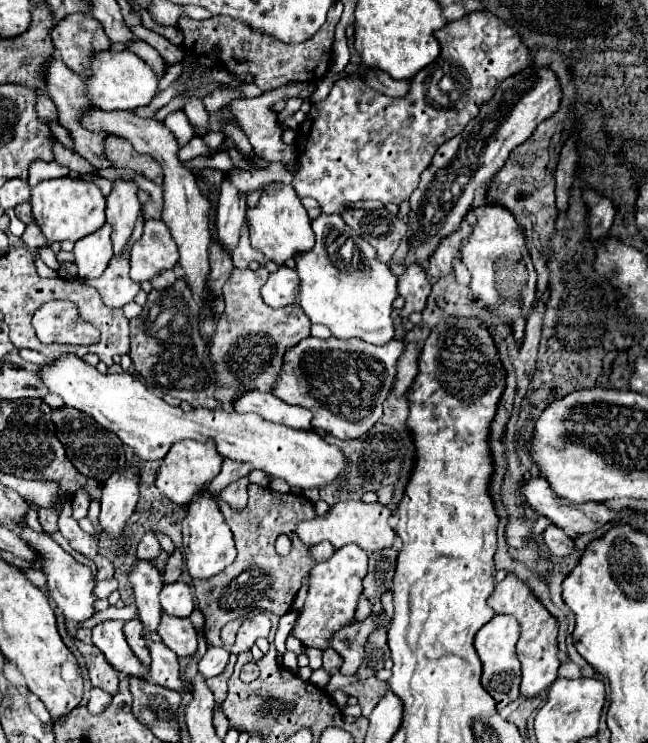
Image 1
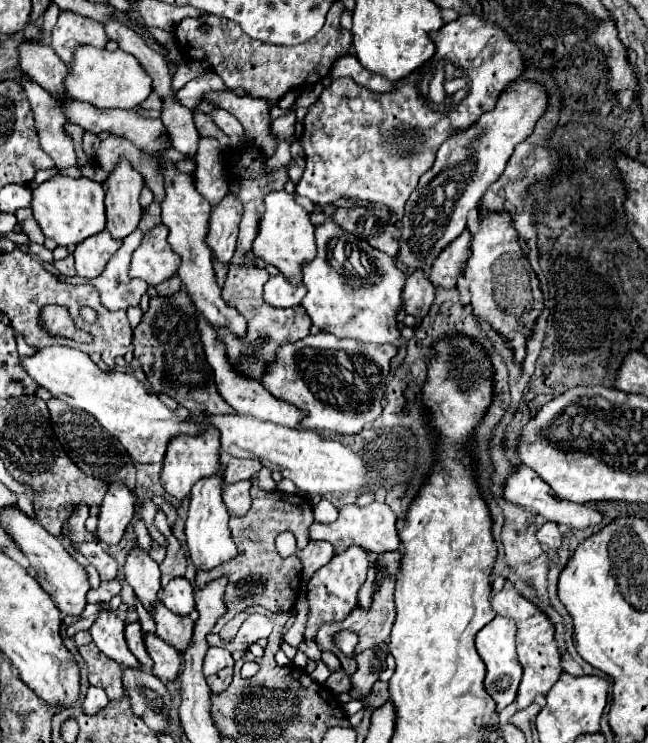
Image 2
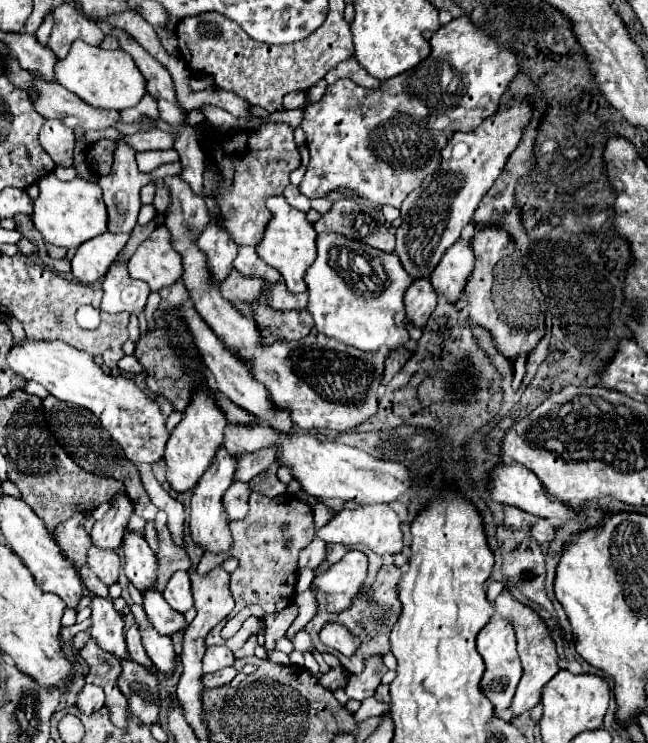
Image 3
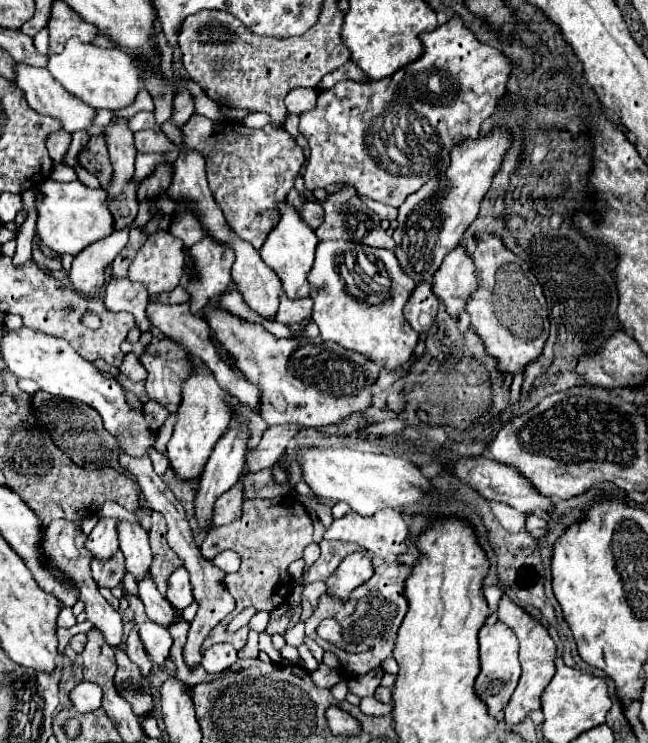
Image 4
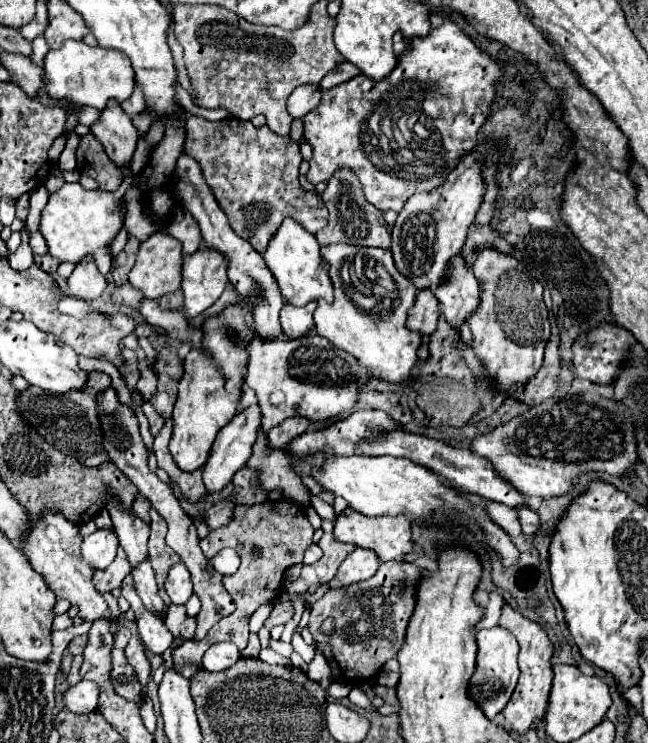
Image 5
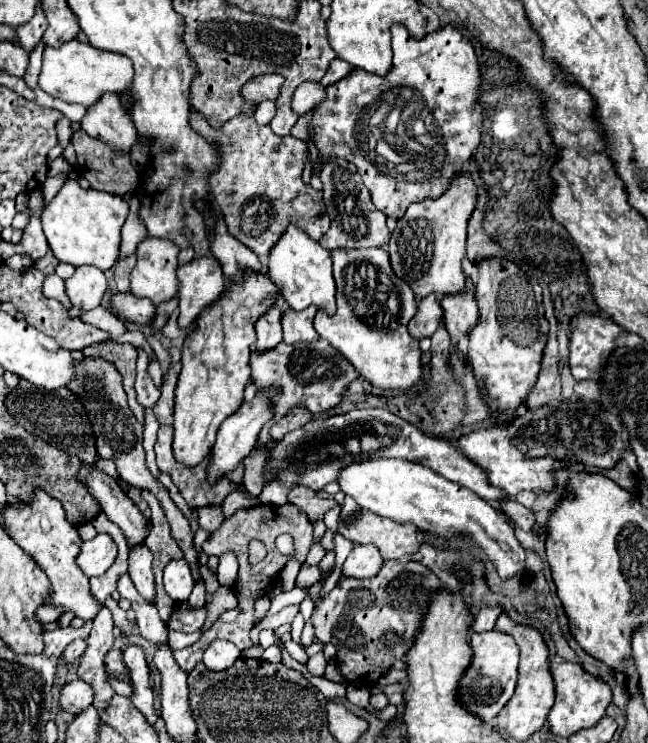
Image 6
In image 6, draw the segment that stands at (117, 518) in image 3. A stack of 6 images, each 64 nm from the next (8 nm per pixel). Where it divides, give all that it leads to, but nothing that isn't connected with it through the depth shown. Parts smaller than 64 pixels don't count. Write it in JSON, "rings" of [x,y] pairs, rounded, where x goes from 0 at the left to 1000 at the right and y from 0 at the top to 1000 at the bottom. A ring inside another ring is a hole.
{"rings":[[[148,719],[142,727],[130,729],[123,738],[123,746],[117,751],[127,770],[142,775],[157,775],[179,751],[179,732],[167,719]]]}

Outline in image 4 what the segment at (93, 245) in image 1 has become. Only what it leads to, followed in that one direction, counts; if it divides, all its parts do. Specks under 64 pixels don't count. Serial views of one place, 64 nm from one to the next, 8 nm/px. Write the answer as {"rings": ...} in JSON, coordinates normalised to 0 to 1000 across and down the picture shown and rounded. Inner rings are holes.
{"rings":[[[198,307],[167,315],[164,320],[145,326],[145,331],[127,336],[127,342],[114,347],[108,361],[111,385],[123,396],[148,396],[160,382],[164,369],[160,363],[173,355],[173,350],[194,331],[194,326],[198,326]]]}

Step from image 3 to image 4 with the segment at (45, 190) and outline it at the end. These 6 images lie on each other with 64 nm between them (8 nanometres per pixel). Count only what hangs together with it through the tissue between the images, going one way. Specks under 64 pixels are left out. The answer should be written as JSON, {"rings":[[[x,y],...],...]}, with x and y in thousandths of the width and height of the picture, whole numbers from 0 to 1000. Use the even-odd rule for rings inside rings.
{"rings":[[[74,240],[71,245],[65,245],[62,258],[68,266],[56,280],[59,283],[56,312],[62,315],[65,326],[80,336],[117,345],[136,328],[176,312],[176,293],[167,283],[160,253],[136,253],[123,242],[99,248]]]}

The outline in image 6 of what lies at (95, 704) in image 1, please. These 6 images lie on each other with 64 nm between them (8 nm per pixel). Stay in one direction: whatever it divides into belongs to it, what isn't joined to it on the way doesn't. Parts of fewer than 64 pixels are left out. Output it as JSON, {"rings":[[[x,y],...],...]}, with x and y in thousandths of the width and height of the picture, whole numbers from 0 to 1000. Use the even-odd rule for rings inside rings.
{"rings":[[[114,915],[96,926],[93,934],[93,953],[120,961],[120,956],[133,956],[145,945],[145,926],[127,915]]]}

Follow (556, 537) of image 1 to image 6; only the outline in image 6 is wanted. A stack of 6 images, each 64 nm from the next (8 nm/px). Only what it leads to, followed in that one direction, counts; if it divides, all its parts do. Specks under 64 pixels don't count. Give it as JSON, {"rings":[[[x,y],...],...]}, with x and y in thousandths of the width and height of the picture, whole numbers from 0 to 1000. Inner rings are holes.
{"rings":[[[781,673],[781,676],[772,676],[772,681],[775,681],[775,686],[778,686],[778,692],[781,694],[787,694],[806,713],[821,713],[821,708],[824,708],[824,703],[827,703],[827,697],[824,697],[824,689],[821,686],[815,686],[815,684],[809,684],[806,678],[799,678],[799,676],[793,676],[793,673]]]}

